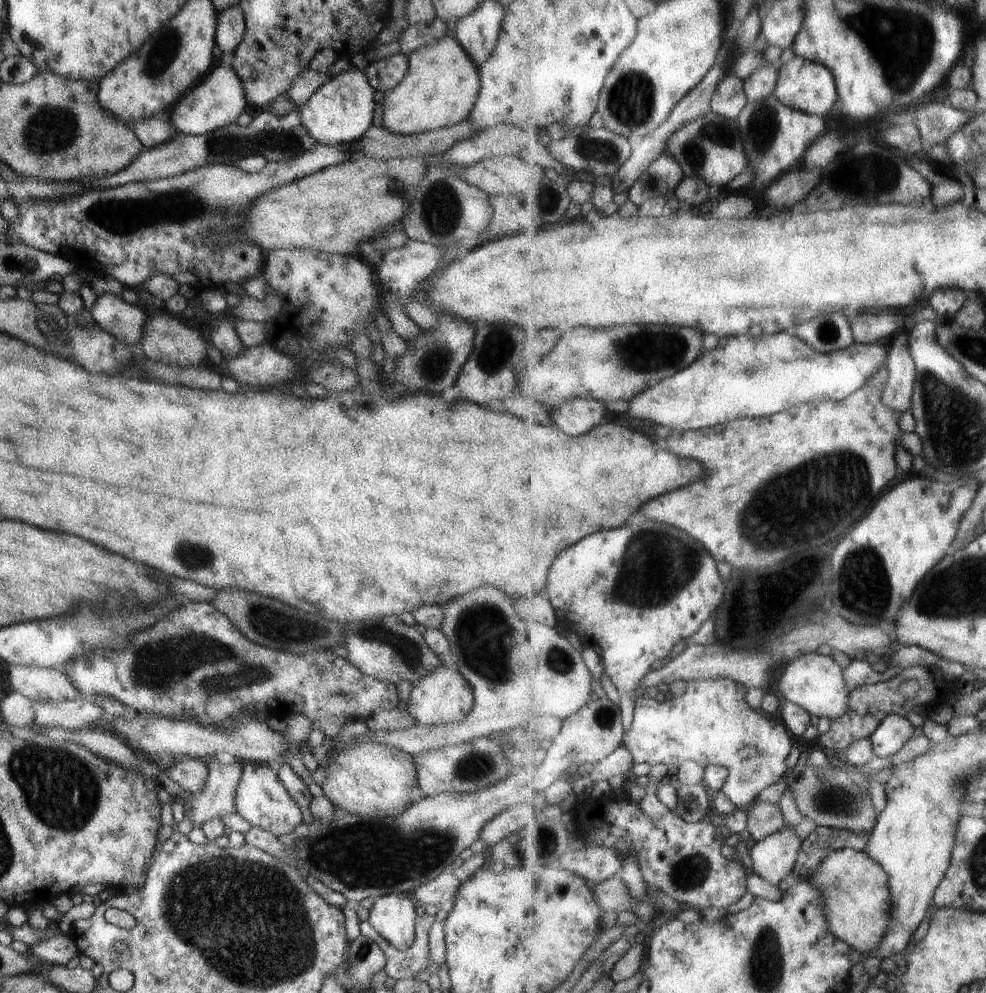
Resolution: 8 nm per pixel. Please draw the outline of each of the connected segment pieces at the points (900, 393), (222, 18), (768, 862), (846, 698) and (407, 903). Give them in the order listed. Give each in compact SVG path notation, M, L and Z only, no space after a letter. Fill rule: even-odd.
M908 334L898 336L887 366L890 370L890 380L882 394L882 402L890 408L900 408L912 412L913 396L916 382L918 382L918 366L914 360L914 354L910 352Z
M230 6L228 10L217 13L215 44L222 53L234 54L236 46L242 42L245 20L241 6Z
M786 827L753 846L751 871L772 884L780 884L786 876L795 873L803 846L796 832Z
M818 652L804 654L802 658L789 664L788 668L781 669L774 688L785 700L803 706L815 718L830 718L836 723L844 720L844 716L848 716L852 712L850 708L852 690L848 688L844 671L833 656L825 656Z
M403 893L377 898L369 910L368 922L399 953L405 953L415 937L416 906Z

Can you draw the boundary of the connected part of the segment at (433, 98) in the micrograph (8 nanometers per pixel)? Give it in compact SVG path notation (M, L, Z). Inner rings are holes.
M452 34L440 38L438 42L434 42L430 46L417 48L407 56L406 62L408 62L408 70L400 84L396 84L392 90L384 93L384 102L381 104L383 115L380 126L382 128L390 130L392 134L410 136L411 134L422 134L440 130L440 128L448 128L470 118L481 87L479 70Z

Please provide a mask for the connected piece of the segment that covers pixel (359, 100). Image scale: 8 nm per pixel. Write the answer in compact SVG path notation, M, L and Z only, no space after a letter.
M354 65L337 76L333 75L324 86L310 95L310 98L296 108L302 120L304 130L315 144L322 146L342 146L360 140L372 126L374 117L374 89L371 88L364 76L365 71Z

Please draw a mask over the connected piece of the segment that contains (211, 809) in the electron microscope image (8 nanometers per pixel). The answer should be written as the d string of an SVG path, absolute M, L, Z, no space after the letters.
M213 758L207 765L208 776L202 792L193 794L192 816L194 828L202 828L207 820L236 813L235 792L242 778L242 763L226 764Z

